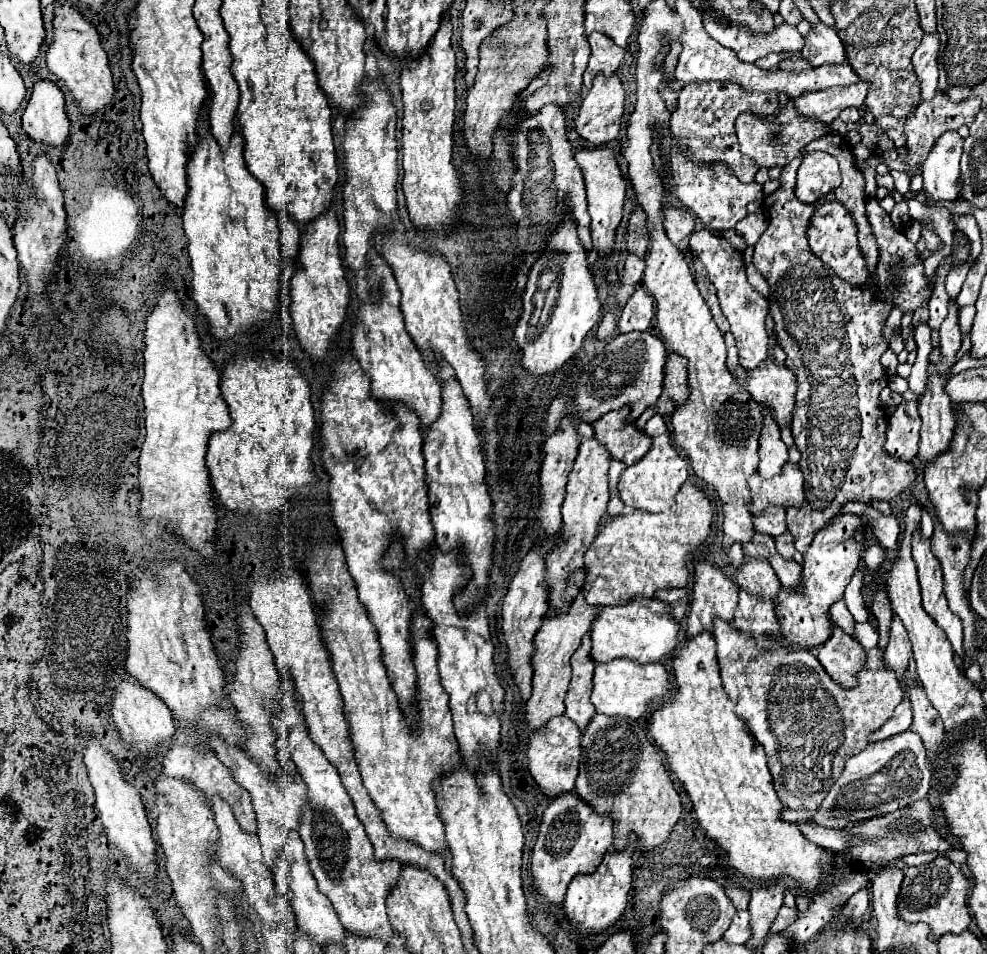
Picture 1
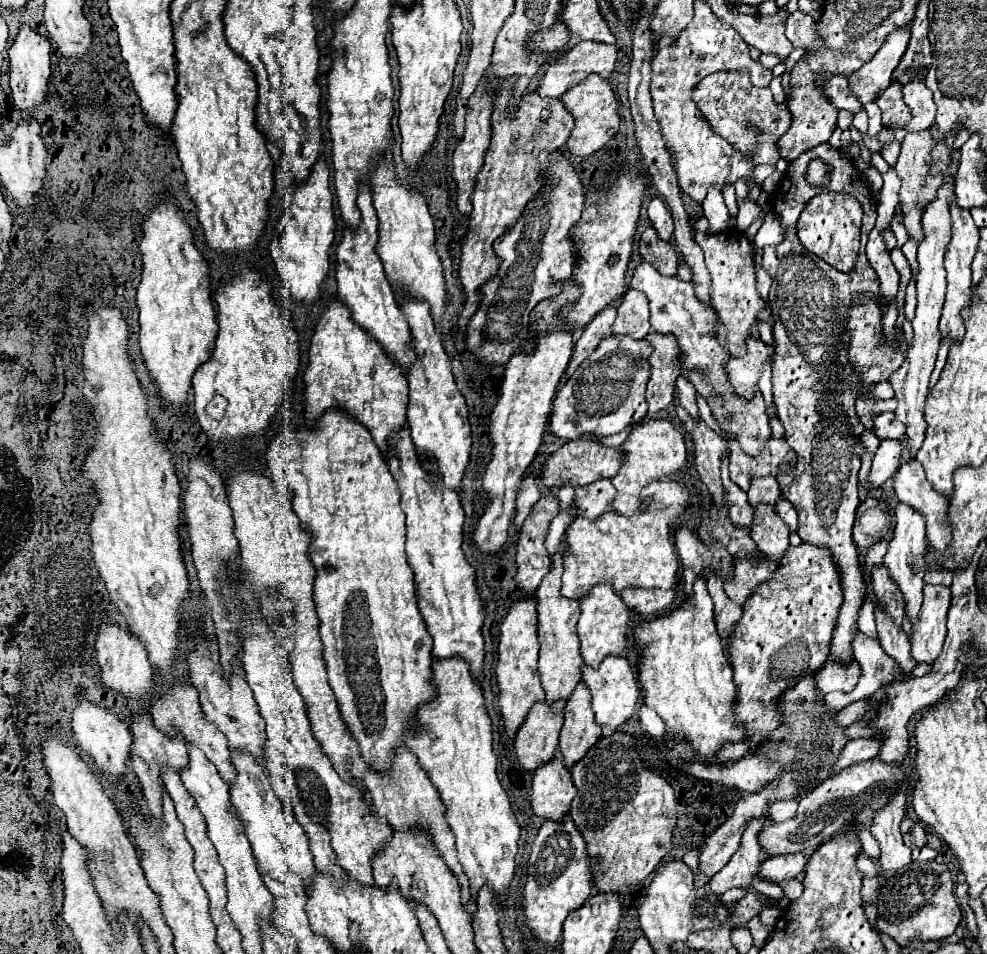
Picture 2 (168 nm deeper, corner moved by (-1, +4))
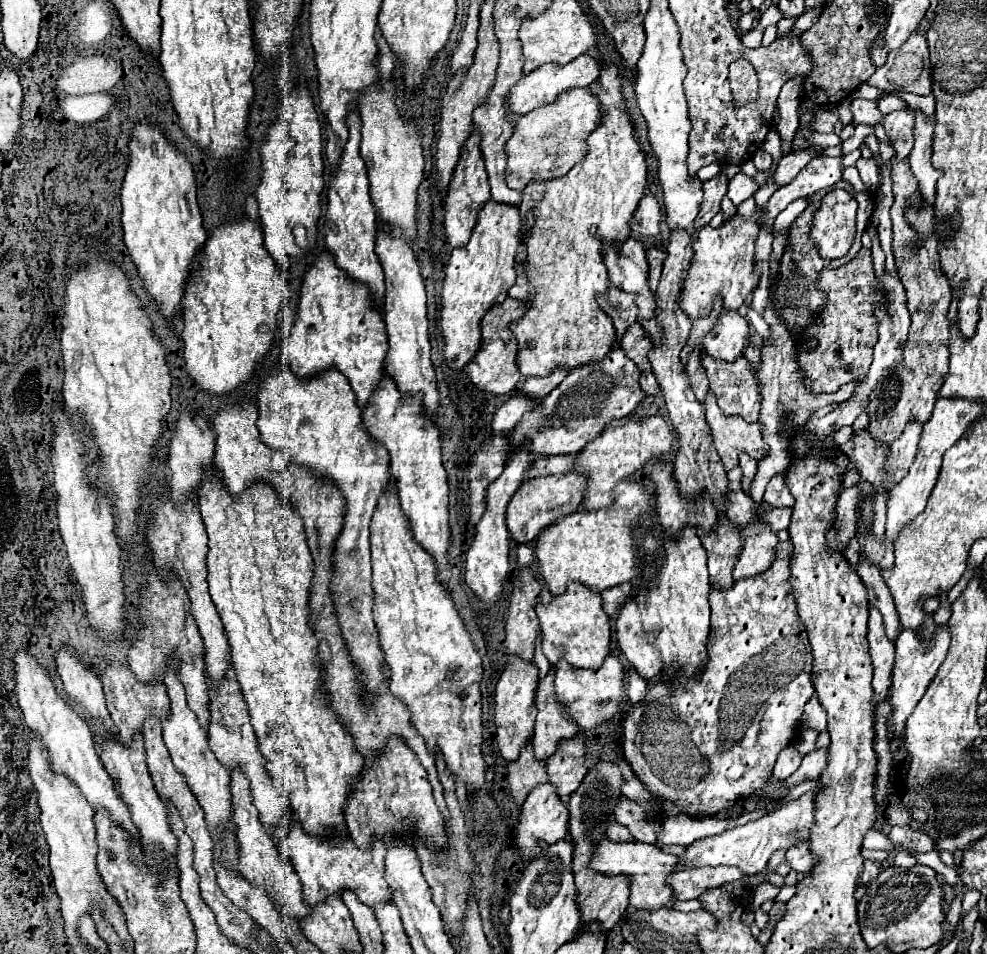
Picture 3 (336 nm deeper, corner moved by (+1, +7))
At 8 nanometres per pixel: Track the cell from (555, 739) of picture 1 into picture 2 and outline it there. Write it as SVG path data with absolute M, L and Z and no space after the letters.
M560 752L556 758L534 772L532 782L532 812L544 820L562 822L570 810L570 802L576 796L576 788L570 772L562 764Z

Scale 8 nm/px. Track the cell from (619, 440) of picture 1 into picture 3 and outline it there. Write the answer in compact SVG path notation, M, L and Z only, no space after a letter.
M572 471L562 475L544 475L522 483L522 487L516 491L506 511L506 525L512 539L518 543L530 543L544 527L548 527L550 523L554 523L564 515L574 513L584 497L586 483L588 483L586 475L572 473Z

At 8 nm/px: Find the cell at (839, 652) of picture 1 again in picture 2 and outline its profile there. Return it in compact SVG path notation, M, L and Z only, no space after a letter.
M826 662L824 668L814 676L816 690L820 696L826 696L828 692L840 690L840 692L852 692L856 682L860 678L860 666L858 662L852 662L850 666L844 666L842 662Z

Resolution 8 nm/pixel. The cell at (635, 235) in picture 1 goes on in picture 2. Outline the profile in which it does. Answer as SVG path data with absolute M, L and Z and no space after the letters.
M648 228L640 238L640 256L642 260L650 262L662 276L676 276L678 268L678 256L674 248L660 240L656 230Z

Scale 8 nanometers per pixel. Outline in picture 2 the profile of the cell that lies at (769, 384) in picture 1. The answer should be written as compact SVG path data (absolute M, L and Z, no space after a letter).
M748 338L748 350L740 358L728 360L728 382L735 392L746 398L752 398L758 390L758 378L762 374L764 362L772 358L772 346L766 346L758 338Z

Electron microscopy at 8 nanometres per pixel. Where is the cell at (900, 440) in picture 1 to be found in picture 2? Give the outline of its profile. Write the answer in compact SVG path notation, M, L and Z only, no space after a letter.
M880 440L880 448L874 456L872 470L868 474L868 480L860 496L862 500L866 500L866 492L880 488L888 478L892 478L892 474L898 470L902 462L902 452L904 452L904 444L900 440Z

